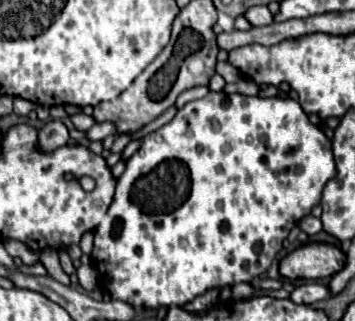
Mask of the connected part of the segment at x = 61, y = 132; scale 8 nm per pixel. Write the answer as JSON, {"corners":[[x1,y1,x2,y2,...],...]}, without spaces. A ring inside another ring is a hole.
{"corners":[[54,120,48,122,40,132,38,132,38,150,40,152,52,152,68,142,68,130,62,122]]}

